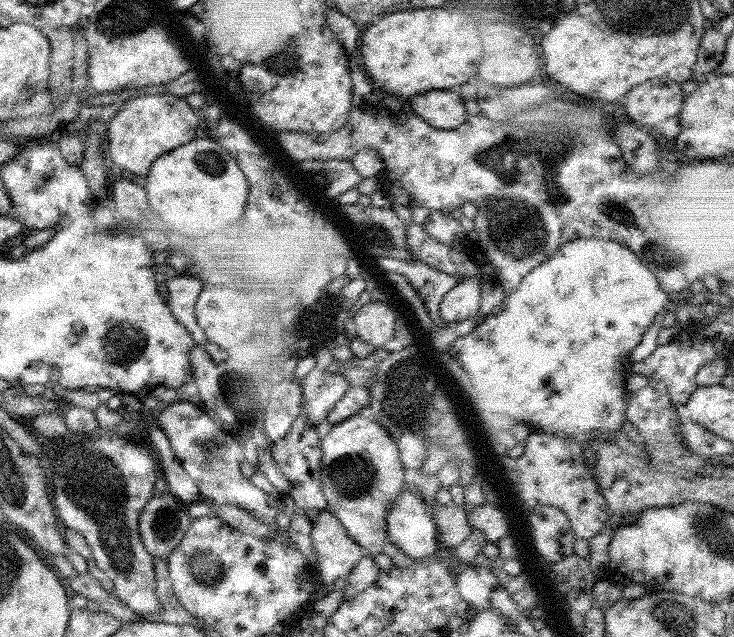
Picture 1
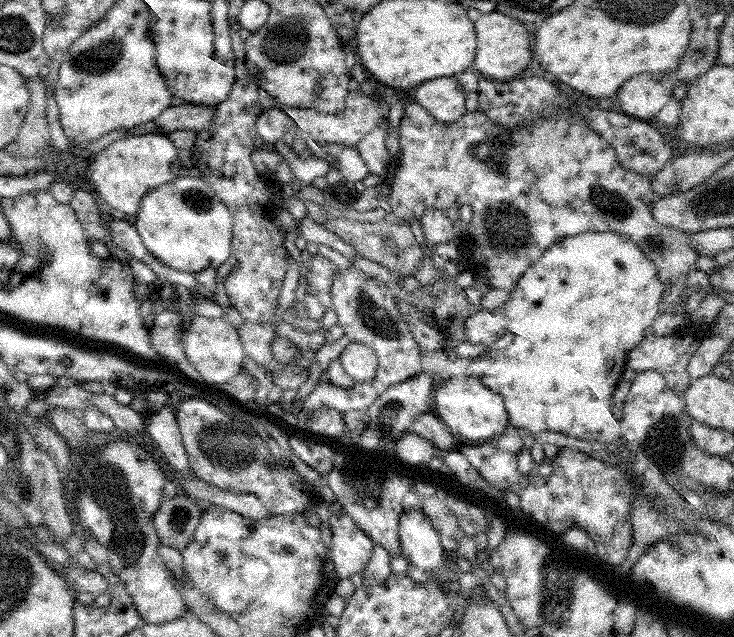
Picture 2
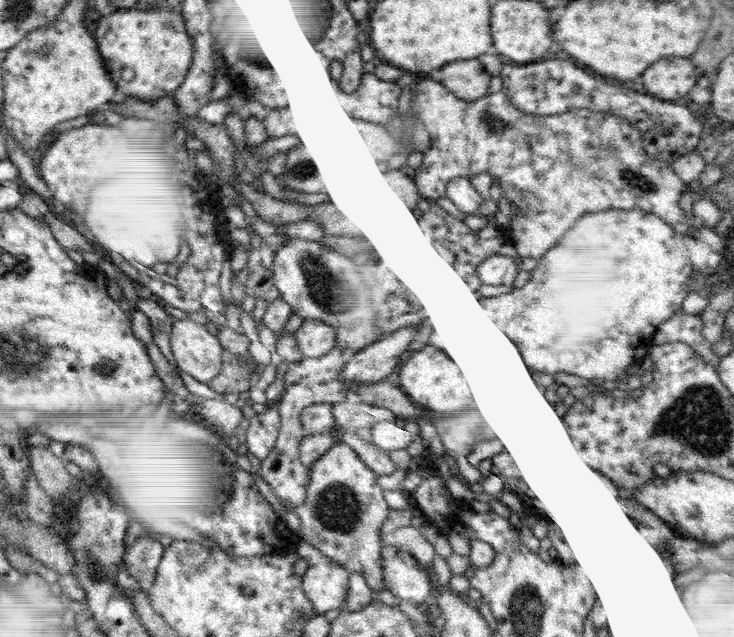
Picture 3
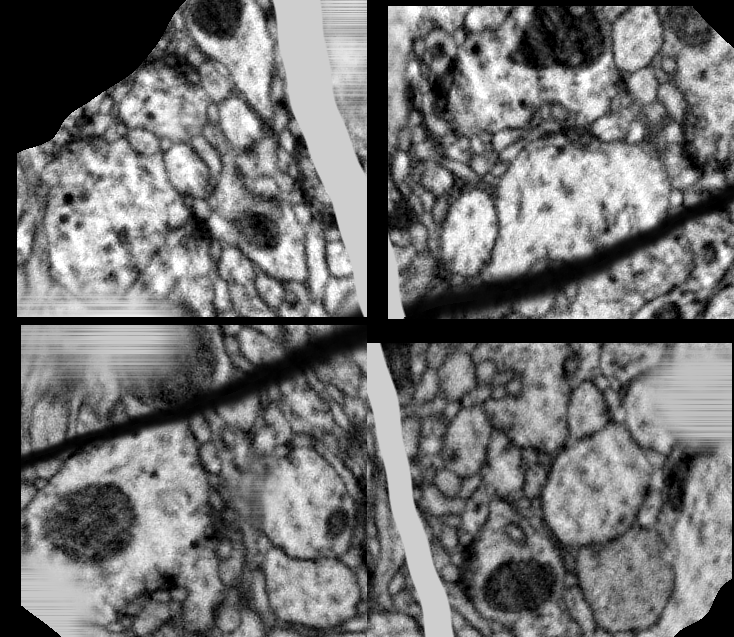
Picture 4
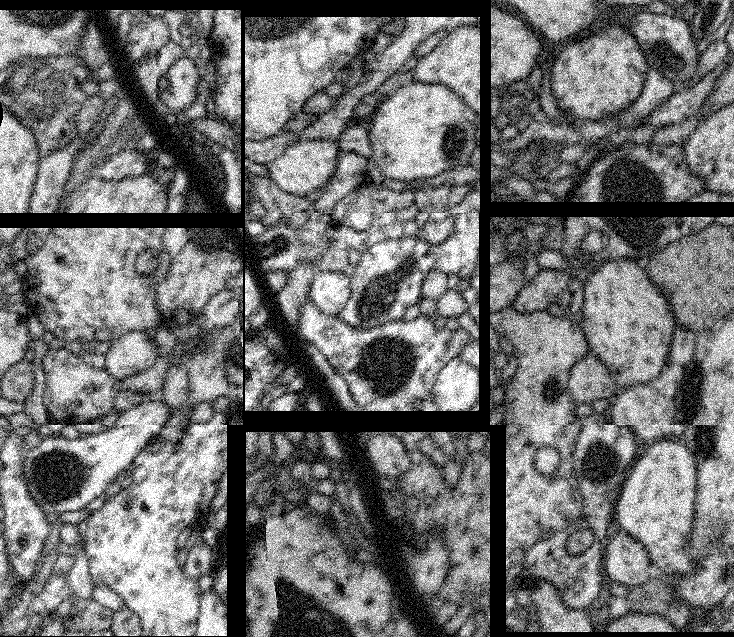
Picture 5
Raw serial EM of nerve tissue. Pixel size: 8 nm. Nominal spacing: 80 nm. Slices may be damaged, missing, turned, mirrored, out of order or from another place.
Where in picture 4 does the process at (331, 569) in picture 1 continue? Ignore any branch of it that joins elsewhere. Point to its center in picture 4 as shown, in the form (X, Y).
(187, 171)

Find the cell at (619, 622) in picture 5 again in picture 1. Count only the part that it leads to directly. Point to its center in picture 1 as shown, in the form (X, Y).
(725, 115)

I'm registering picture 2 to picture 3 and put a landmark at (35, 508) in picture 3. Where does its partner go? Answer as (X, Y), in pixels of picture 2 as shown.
(64, 477)

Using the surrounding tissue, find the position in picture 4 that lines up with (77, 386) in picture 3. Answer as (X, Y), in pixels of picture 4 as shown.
(109, 461)

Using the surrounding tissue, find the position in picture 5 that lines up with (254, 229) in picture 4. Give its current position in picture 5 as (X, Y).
(222, 345)

